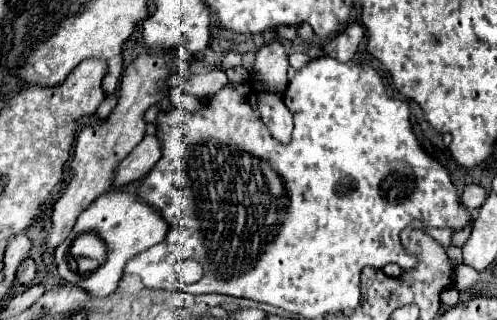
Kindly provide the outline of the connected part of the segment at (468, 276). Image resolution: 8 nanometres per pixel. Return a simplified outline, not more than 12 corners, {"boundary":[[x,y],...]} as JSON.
{"boundary":[[461,264],[455,269],[459,291],[472,287],[479,272]]}

